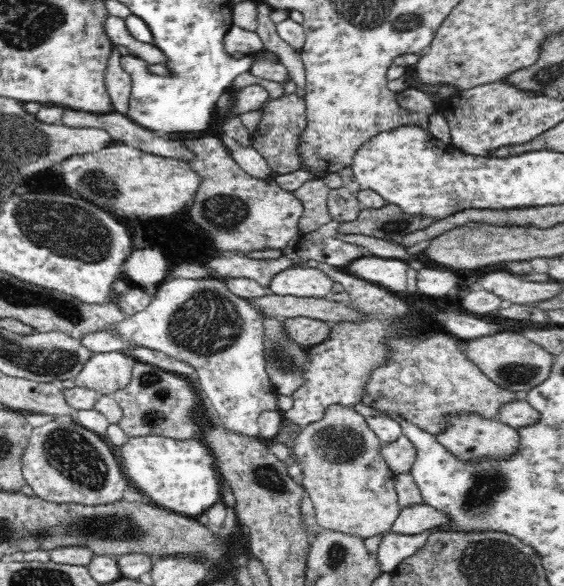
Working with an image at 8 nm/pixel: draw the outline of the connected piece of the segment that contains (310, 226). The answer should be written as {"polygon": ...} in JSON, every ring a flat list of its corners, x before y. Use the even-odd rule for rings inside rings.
{"polygon":[[318,178,305,182,300,188,291,192,294,198,303,204,302,216,298,219,299,233,314,232,322,224,328,224,334,220,328,209,330,190,322,178]]}

